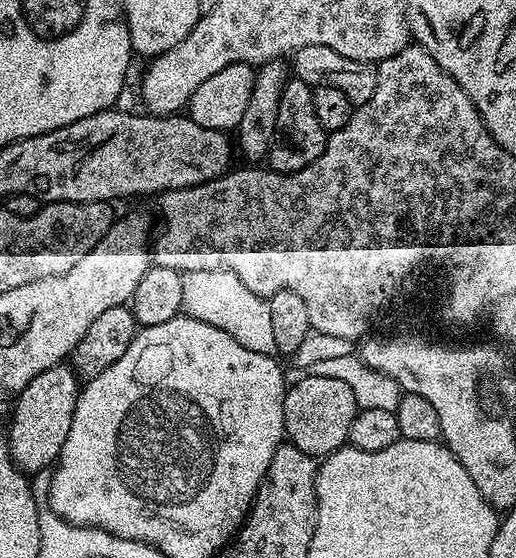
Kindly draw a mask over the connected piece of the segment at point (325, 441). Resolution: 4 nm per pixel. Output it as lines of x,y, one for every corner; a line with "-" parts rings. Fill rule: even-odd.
302,375
302,380
297,380
288,385
285,390
285,401
283,402
283,422
285,423
285,434
288,443
294,444
303,454
314,458
330,456
335,450
346,447
351,422
355,418
358,406
356,404
354,391
345,382
338,378
321,378

